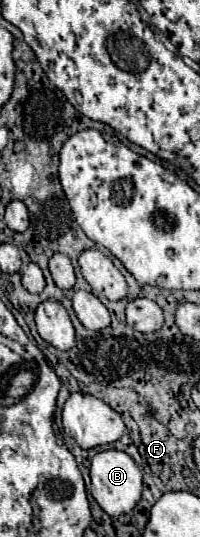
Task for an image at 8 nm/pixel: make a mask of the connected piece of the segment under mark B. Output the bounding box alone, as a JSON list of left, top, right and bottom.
[91,450,143,516]

